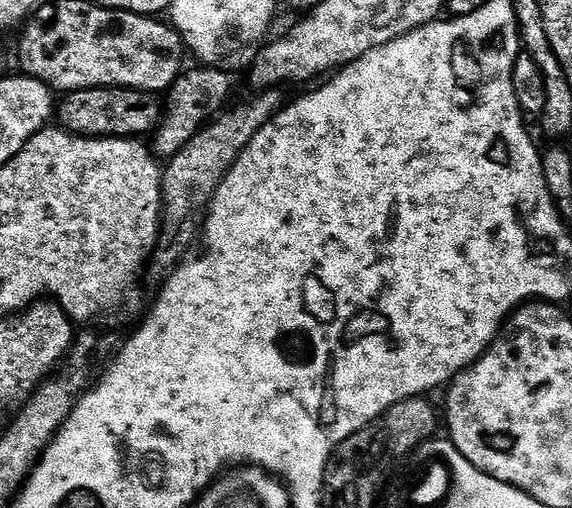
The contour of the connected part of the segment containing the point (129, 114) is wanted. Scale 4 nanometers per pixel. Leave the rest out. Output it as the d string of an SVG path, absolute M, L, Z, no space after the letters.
M89 87L63 94L56 115L62 118L61 126L72 135L84 135L87 139L129 139L149 136L160 122L160 99L149 91L137 91L131 87Z

